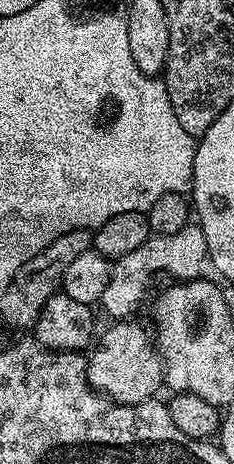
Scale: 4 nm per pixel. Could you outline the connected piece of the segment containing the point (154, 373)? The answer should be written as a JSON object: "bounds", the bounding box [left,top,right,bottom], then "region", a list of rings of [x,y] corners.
{"bounds":[86,318,166,404],"region":[[[125,318],[119,322],[109,323],[109,328],[105,332],[103,329],[99,333],[98,339],[90,352],[92,357],[89,355],[86,360],[88,365],[88,383],[96,391],[101,392],[108,399],[114,400],[118,404],[141,404],[151,400],[157,395],[155,392],[160,387],[163,389],[166,384],[164,379],[164,360],[160,356],[160,349],[153,333],[149,329],[147,332],[142,325],[135,324],[134,321],[135,319]]]}

